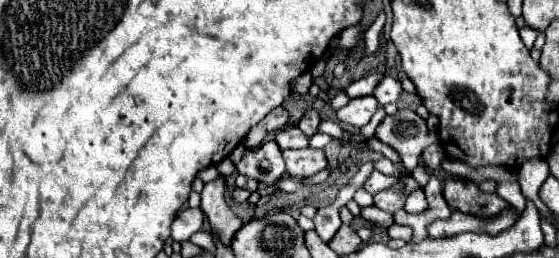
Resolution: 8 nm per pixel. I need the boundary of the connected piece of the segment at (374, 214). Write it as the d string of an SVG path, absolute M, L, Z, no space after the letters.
M375 205L361 209L361 216L372 224L388 228L394 223L393 215L382 211Z

